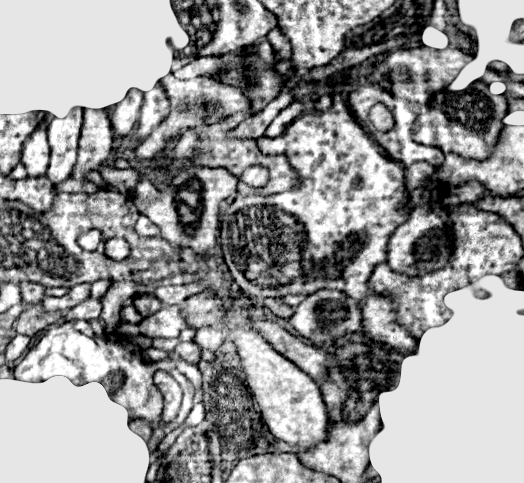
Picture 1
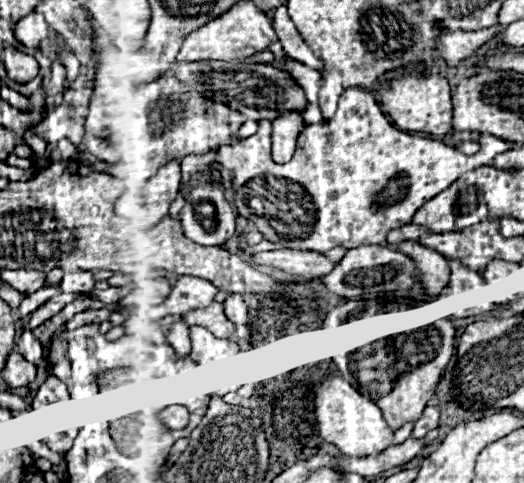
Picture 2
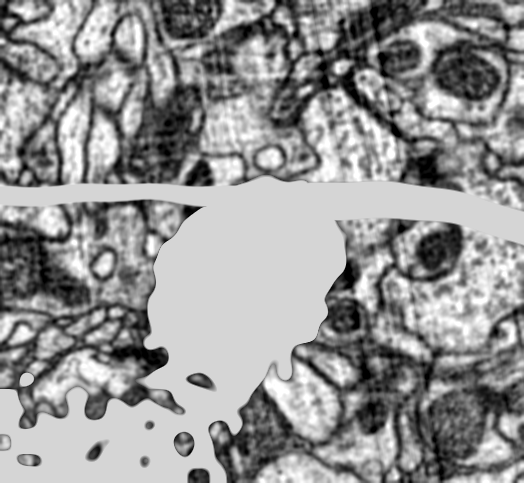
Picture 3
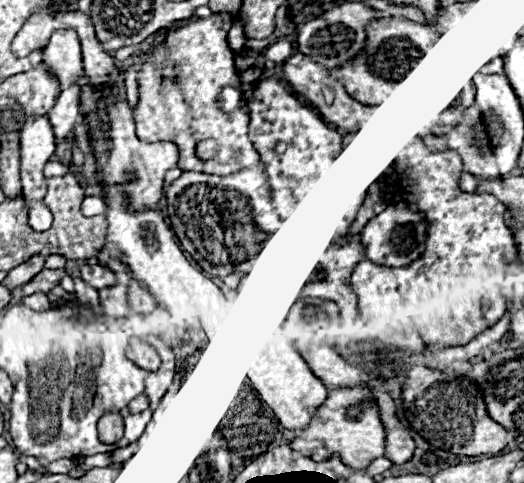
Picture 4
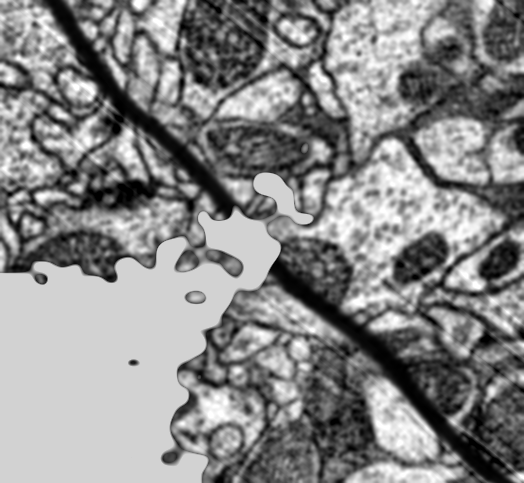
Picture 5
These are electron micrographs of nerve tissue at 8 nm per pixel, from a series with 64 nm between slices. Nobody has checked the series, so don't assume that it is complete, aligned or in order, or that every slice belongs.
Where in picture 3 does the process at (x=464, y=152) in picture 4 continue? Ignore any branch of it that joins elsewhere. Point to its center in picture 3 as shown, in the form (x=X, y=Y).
(x=521, y=131)

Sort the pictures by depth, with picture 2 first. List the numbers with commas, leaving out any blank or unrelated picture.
2, 5, 1, 3, 4

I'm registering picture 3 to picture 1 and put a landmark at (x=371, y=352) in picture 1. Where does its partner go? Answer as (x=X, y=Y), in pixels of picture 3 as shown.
(x=389, y=355)

